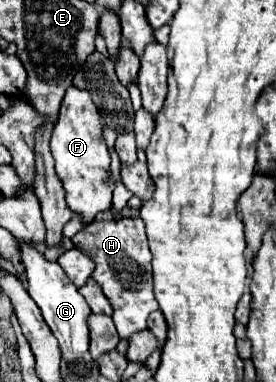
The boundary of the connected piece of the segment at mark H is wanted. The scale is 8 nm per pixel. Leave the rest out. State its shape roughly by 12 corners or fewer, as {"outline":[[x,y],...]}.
{"outline":[[141,217],[93,221],[73,239],[121,339],[159,309]]}

